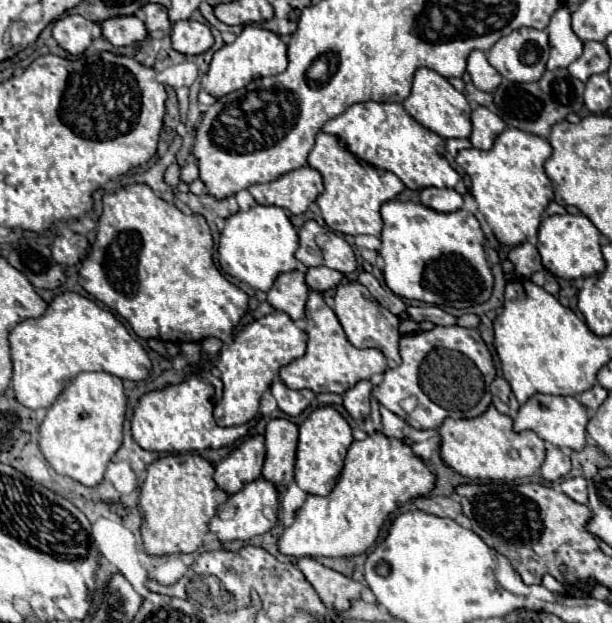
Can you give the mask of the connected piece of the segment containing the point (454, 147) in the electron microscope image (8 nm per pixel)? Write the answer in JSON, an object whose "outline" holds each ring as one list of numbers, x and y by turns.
{"outline":[[447,140,447,160,449,160,449,164,455,164,455,156,463,148,471,148,471,142,469,140]]}

